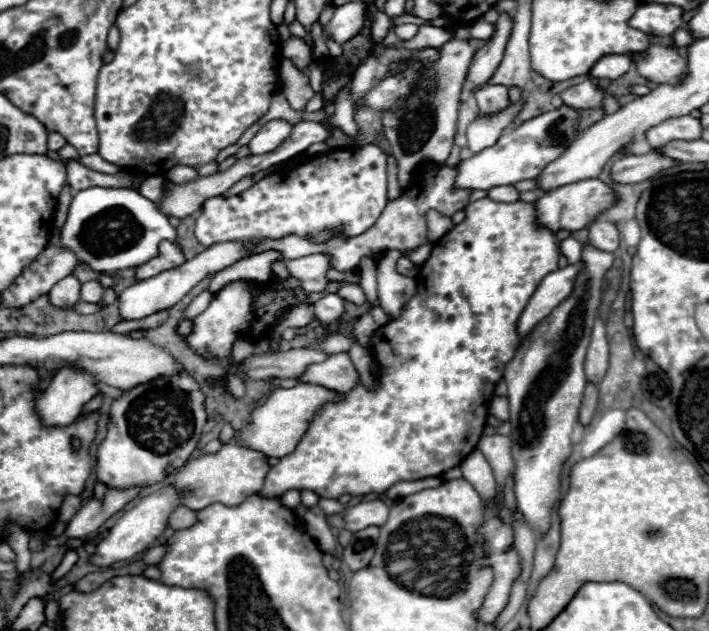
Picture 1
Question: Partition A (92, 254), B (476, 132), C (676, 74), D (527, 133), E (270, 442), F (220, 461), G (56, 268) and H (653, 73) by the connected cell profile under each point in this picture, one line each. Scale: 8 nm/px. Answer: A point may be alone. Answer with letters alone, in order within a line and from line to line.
A
B
C H
D
E
F
G

